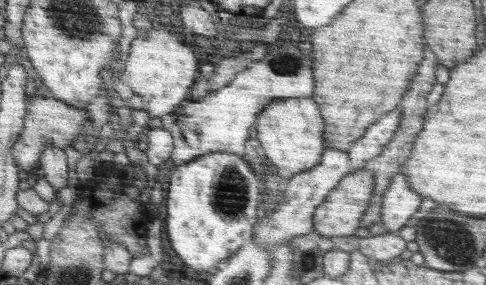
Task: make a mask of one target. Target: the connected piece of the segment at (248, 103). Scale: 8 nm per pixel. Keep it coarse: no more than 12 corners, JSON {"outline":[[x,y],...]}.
{"outline":[[283,37],[229,86],[161,117],[175,167],[243,155],[269,102],[311,97],[313,53]]}

